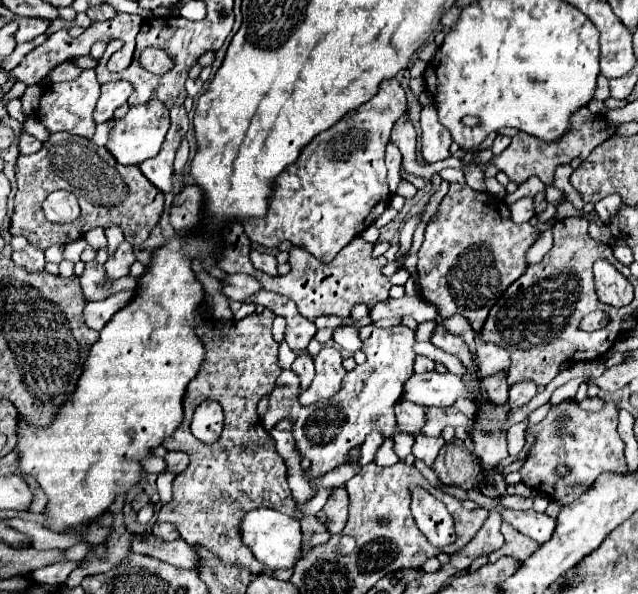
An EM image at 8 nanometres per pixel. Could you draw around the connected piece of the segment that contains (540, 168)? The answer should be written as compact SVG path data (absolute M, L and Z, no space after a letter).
M581 107L577 109L571 117L569 117L569 129L557 139L557 141L543 141L543 139L537 139L529 133L517 133L511 141L511 145L495 155L491 159L491 163L499 169L499 171L505 171L509 175L509 179L517 181L517 183L523 183L527 177L531 175L537 175L545 185L549 185L553 181L553 171L557 165L563 165L563 163L571 163L571 159L575 157L587 157L599 143L603 143L605 139L609 139L611 135L615 135L615 127L613 123L605 121L603 117L599 115L593 115L587 107Z

